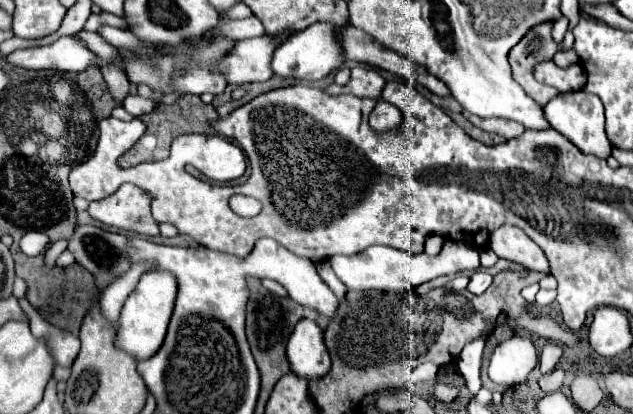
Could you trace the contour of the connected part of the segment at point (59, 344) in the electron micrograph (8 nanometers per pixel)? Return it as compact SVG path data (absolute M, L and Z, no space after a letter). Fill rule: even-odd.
M26 298L19 300L22 310L30 319L30 330L36 338L44 340L52 358L60 364L60 366L66 366L70 368L72 362L74 362L74 356L78 354L80 350L80 340L78 336L66 332L66 330L60 330L56 326L52 326L50 322L42 320L41 315L33 308Z

